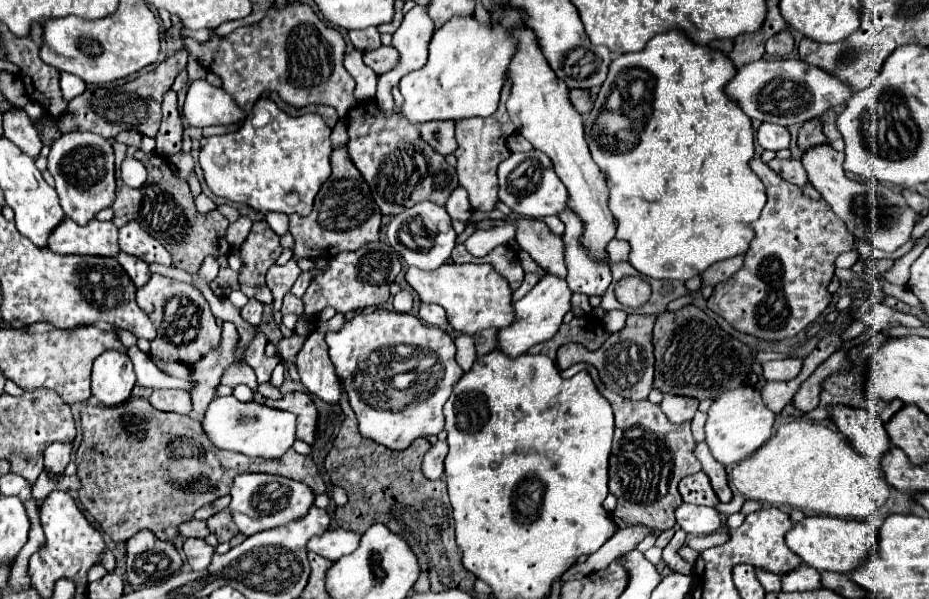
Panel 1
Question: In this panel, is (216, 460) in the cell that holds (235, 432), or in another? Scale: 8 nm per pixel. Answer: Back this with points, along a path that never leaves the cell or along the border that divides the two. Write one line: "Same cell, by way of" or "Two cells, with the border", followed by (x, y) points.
Two cells, with the border (201, 419), (202, 427), (211, 439), (211, 444), (215, 445), (215, 448), (266, 459), (277, 459), (287, 451)

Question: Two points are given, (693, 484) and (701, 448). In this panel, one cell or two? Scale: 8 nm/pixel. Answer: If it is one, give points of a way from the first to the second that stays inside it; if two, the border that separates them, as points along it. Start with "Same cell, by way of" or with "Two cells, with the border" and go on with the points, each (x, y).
Two cells, with the border (702, 471), (710, 478), (710, 483), (712, 484), (712, 487), (714, 488), (714, 491), (716, 492), (716, 495), (718, 496), (718, 499), (721, 502)

